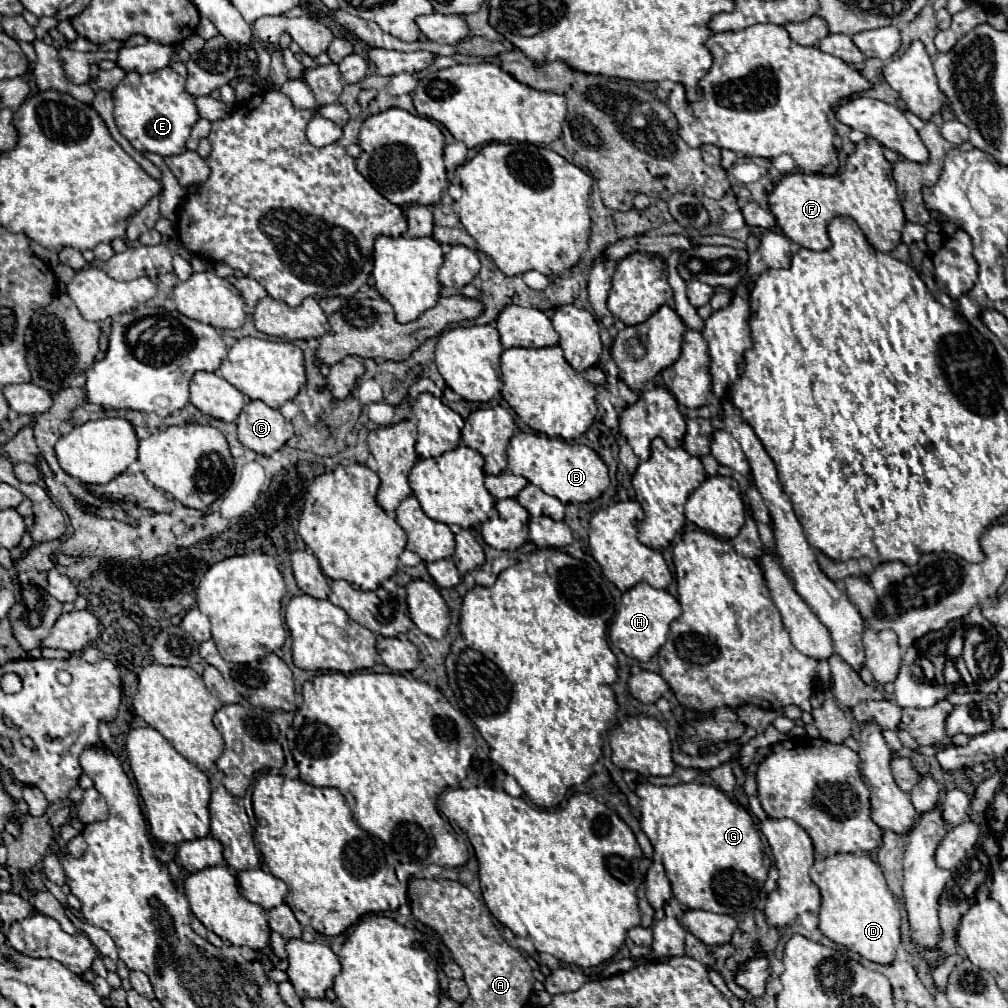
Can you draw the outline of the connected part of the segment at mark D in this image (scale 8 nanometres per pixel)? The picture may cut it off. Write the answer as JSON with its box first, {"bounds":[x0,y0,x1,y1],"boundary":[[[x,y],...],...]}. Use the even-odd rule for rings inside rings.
{"bounds":[810,853,900,965],"boundary":[[[836,853],[816,861],[810,869],[810,879],[818,885],[822,895],[820,931],[828,939],[874,963],[886,965],[894,959],[894,951],[900,943],[900,907],[876,861],[868,855]]]}

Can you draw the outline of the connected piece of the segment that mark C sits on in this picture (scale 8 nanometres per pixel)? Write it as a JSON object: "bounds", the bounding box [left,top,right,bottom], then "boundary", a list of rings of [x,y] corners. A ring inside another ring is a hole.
{"bounds":[236,401,292,455],"boundary":[[[250,401],[236,417],[238,441],[260,455],[272,455],[292,435],[288,421],[278,409],[268,407],[262,401]]]}

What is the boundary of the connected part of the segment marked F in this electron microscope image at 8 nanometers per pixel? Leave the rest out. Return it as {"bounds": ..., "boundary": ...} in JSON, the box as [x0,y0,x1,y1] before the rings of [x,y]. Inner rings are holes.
{"bounds":[768,137,906,253],"boundary":[[[870,137],[856,143],[854,151],[846,159],[842,173],[806,175],[802,171],[796,171],[784,175],[768,195],[768,205],[772,215],[776,217],[778,227],[788,239],[814,251],[828,249],[826,227],[838,215],[852,217],[866,235],[868,243],[882,253],[892,251],[900,243],[900,231],[906,223],[896,195],[896,183],[892,179],[890,163],[882,155],[882,145]]]}

